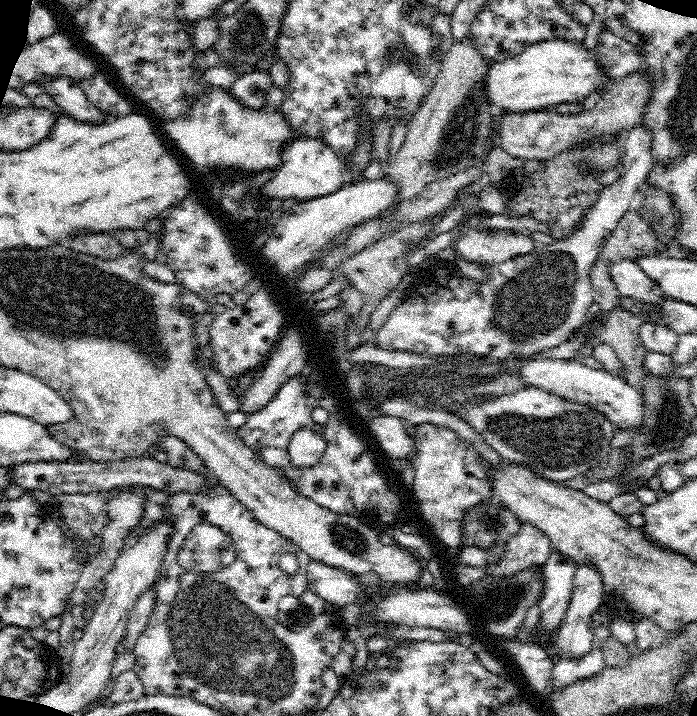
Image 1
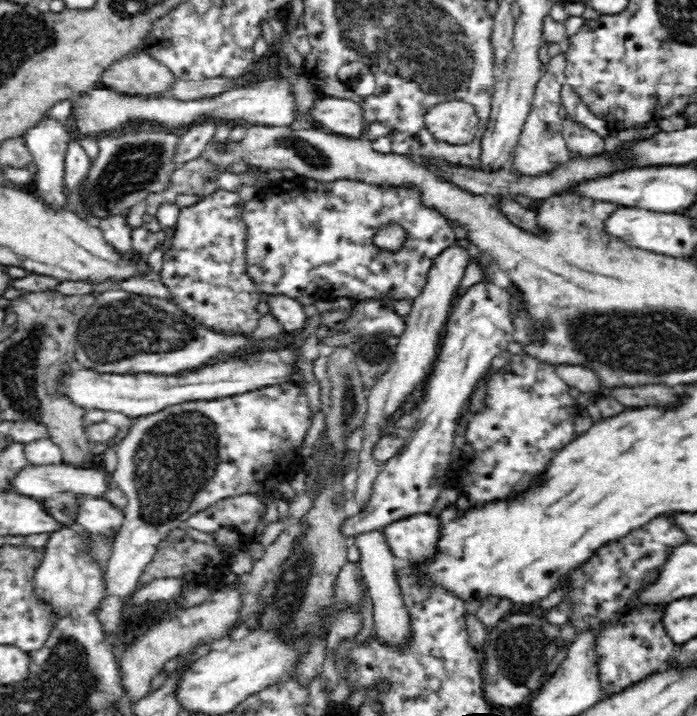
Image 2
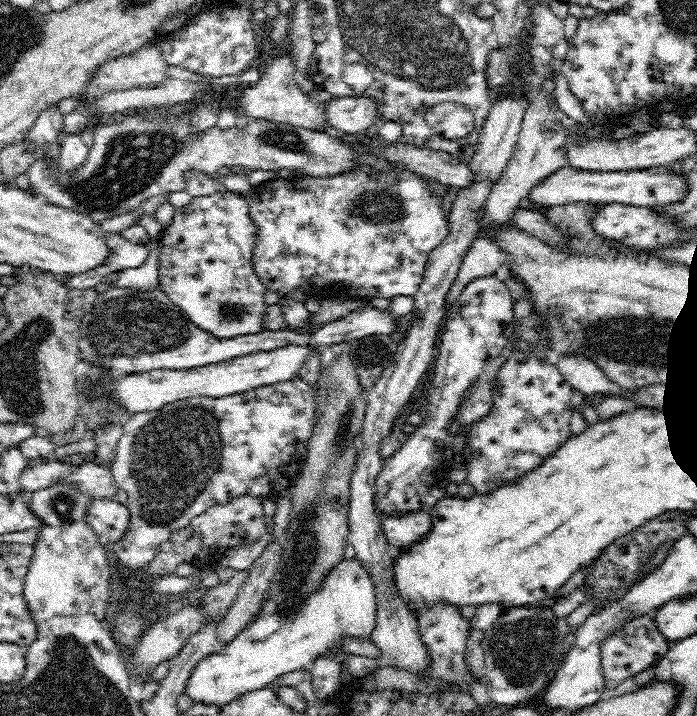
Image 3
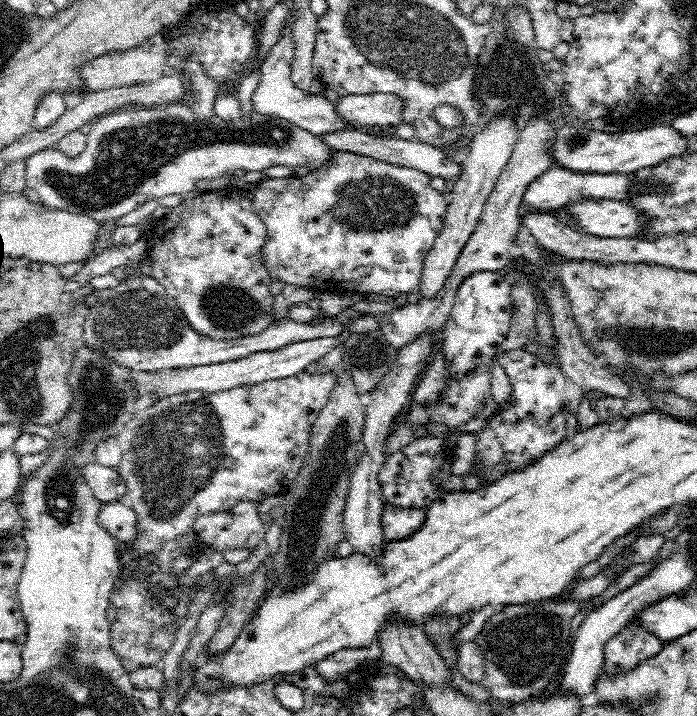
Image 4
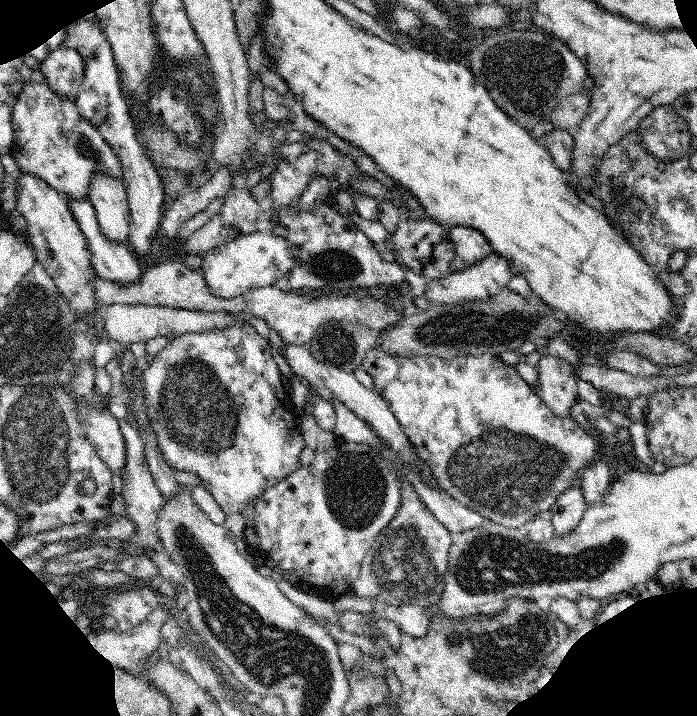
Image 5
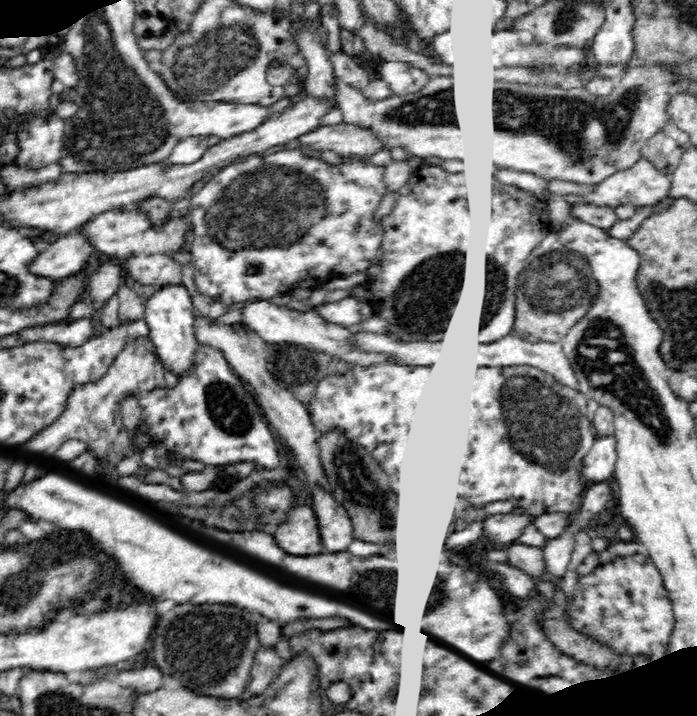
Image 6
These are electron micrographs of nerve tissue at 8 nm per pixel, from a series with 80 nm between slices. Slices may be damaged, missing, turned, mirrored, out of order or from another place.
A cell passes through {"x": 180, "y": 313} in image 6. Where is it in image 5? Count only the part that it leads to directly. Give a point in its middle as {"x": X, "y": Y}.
{"x": 230, "y": 270}

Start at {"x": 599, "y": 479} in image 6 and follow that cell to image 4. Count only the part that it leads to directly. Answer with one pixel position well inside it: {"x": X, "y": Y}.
{"x": 109, "y": 486}

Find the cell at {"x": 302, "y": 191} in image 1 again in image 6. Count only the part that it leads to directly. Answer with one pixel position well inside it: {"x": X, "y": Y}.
{"x": 299, "y": 534}

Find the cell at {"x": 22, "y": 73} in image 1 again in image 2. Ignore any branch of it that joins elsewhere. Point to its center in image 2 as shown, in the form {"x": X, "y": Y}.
{"x": 691, "y": 572}

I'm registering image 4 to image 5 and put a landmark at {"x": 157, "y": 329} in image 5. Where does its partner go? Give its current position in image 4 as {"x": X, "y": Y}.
{"x": 460, "y": 200}

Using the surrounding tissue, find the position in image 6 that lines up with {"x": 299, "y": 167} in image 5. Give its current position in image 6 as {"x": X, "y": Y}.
{"x": 137, "y": 452}

